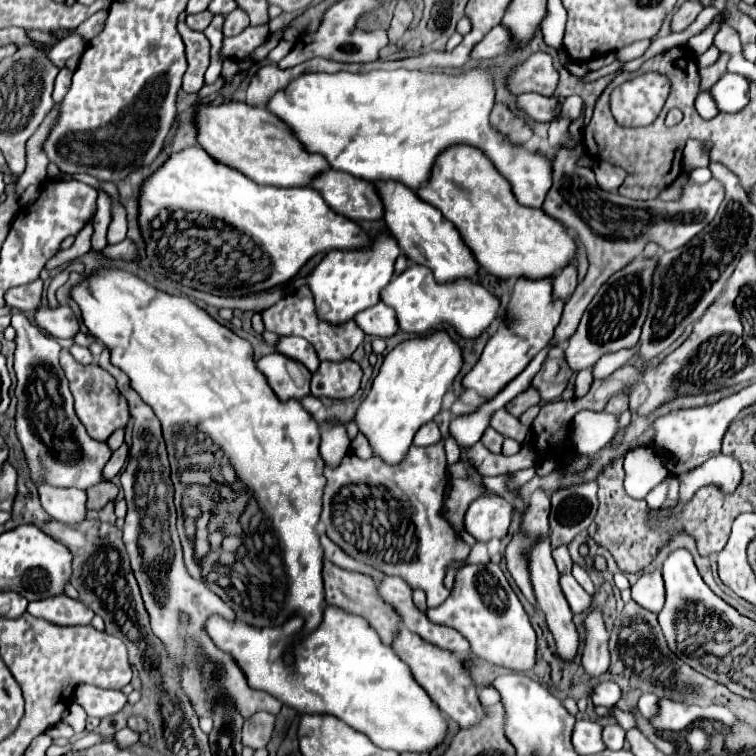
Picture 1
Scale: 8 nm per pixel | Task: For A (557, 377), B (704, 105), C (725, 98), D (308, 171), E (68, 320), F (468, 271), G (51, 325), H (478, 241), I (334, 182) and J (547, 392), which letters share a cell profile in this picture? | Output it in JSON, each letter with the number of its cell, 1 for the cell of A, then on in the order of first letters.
{"A":1,"B":2,"C":3,"D":4,"E":5,"F":6,"G":5,"H":7,"I":8,"J":1}

